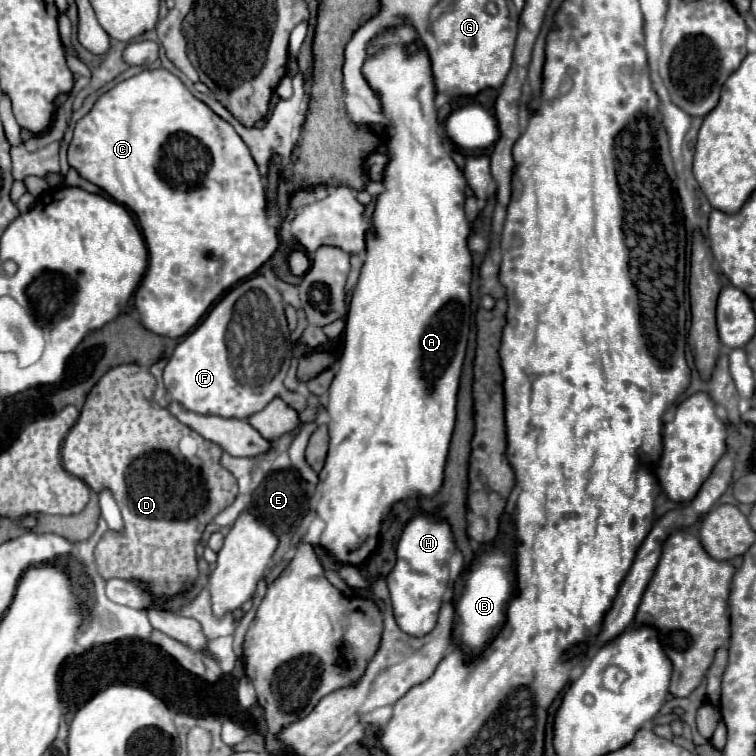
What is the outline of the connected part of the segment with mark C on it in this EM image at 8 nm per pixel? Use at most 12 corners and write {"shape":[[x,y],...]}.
{"shape":[[165,68],[67,162],[135,214],[141,324],[185,336],[279,246],[229,122]]}

